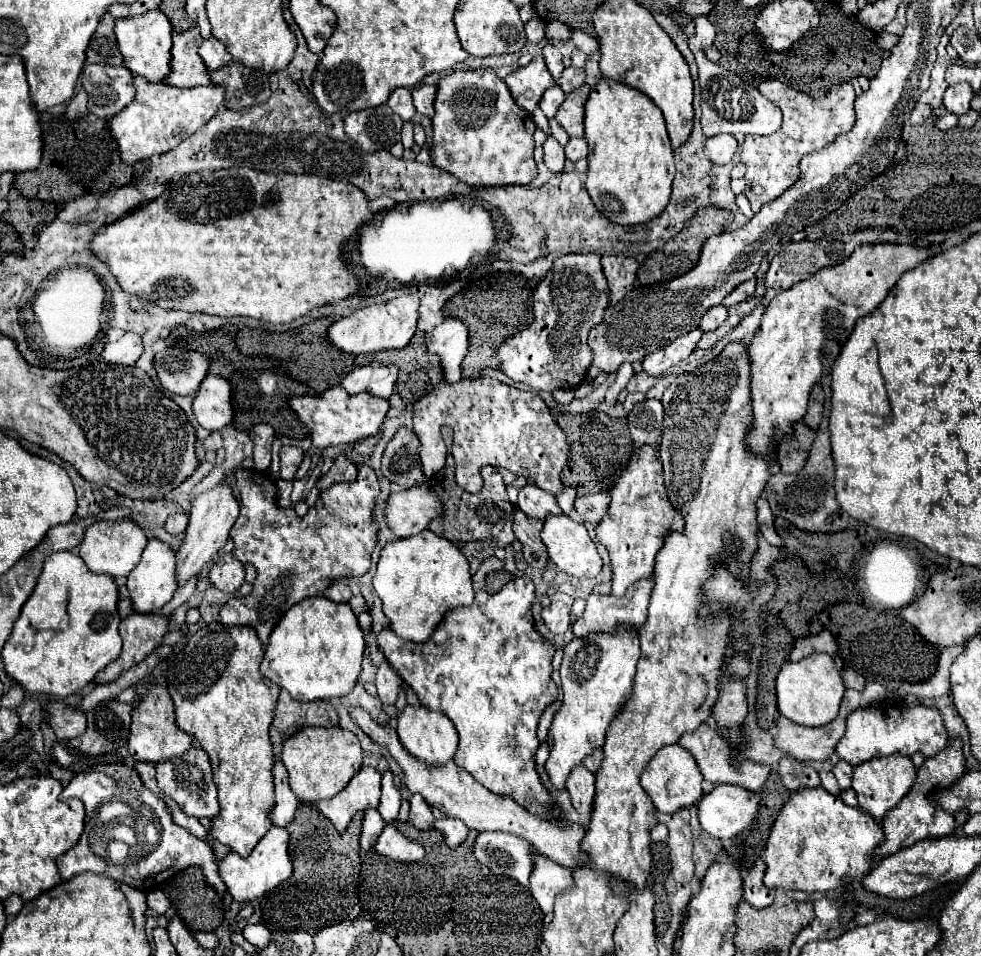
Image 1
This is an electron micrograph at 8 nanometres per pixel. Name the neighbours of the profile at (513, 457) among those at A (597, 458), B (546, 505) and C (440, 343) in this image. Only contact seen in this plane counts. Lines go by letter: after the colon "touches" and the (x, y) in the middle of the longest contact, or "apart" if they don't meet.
A: touches (568, 451)
B: touches (541, 488)
C: touches (451, 382)

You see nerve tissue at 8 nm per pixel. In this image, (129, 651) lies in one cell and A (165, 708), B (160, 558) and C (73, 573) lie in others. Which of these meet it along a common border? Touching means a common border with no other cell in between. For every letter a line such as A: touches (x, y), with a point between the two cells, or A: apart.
A: apart
B: touches (144, 612)
C: touches (120, 651)

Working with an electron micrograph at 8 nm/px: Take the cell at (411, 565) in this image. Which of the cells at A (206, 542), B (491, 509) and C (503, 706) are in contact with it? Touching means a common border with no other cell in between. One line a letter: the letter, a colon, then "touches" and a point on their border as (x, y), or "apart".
A: apart
B: touches (442, 536)
C: touches (439, 622)

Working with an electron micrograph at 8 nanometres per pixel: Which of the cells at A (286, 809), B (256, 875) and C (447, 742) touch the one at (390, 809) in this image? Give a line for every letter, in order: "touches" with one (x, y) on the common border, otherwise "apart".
A: apart
B: apart
C: apart

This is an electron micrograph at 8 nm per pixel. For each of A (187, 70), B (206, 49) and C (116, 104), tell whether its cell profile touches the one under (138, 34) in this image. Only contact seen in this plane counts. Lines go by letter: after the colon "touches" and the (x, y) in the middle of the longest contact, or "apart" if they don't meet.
A: touches (171, 56)
B: apart
C: touches (129, 70)

